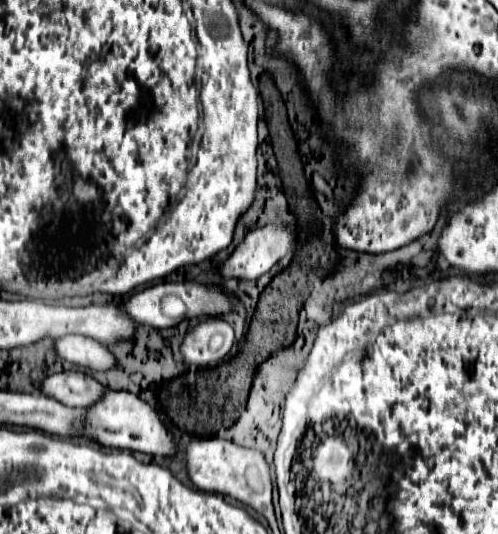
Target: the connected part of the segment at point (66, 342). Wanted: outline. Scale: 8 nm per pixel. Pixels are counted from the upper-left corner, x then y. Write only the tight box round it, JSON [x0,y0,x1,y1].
[55,334,113,372]

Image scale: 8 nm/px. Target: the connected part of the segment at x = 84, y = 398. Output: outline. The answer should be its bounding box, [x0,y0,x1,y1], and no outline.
[39,370,107,408]

